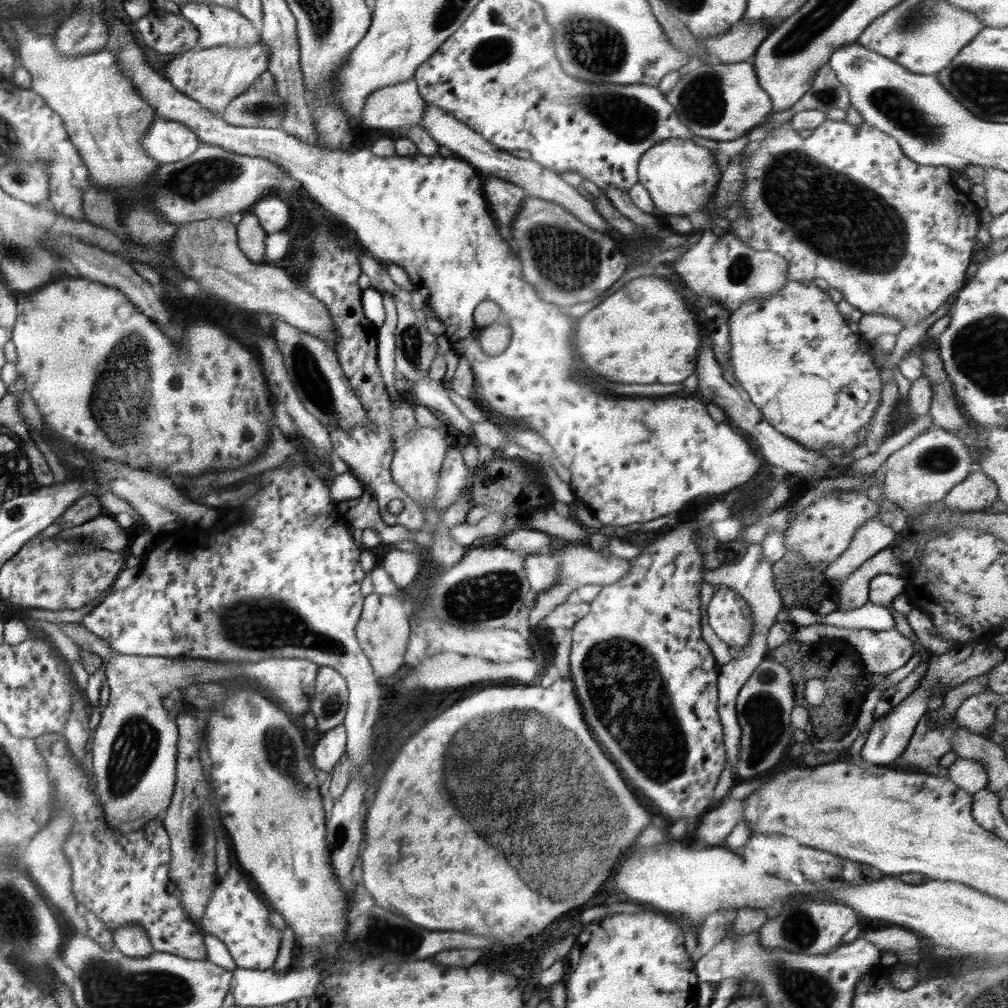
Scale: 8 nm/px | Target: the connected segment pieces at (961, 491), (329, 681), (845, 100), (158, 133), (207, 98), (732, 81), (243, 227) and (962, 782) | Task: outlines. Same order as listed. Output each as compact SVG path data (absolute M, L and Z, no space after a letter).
M982 470L970 474L948 491L944 497L944 509L952 513L987 510L999 500L996 483Z
M318 666L315 695L309 706L318 721L318 732L324 733L343 723L349 701L347 685L346 679L332 667Z
M826 64L819 68L812 86L790 108L790 118L803 110L828 112L833 108L847 110L851 106L848 89L838 80L836 73Z
M155 117L143 134L141 145L147 155L159 164L170 164L188 158L200 143L196 133L185 124Z
M260 39L249 47L216 47L180 53L166 64L166 74L174 88L200 103L215 117L220 117L232 99L252 87L256 78L267 71L267 44Z
M751 60L732 64L714 62L712 64L697 63L692 65L690 71L681 75L674 88L664 95L666 100L676 109L680 122L685 124L696 137L707 138L720 143L746 137L755 127L766 122L766 119L773 114L772 101L768 93L759 85Z
M246 214L237 226L237 245L248 260L263 264L266 232L254 214Z
M958 757L947 768L947 771L947 777L968 794L972 795L983 788L987 788L989 778L986 769L980 764L979 760Z

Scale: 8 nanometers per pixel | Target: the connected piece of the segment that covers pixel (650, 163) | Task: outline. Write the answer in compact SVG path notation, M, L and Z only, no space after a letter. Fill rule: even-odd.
M668 138L644 152L638 163L638 183L648 189L660 218L666 214L689 216L712 205L712 196L721 174L715 156L692 140Z

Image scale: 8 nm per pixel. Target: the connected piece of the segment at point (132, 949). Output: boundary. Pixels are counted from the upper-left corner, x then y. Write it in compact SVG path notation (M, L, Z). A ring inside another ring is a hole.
M140 926L116 928L112 933L114 947L130 958L144 958L155 951L148 933Z

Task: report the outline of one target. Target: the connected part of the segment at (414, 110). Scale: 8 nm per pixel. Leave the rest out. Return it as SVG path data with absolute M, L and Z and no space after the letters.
M406 82L379 88L366 99L360 122L362 128L422 127L425 100L420 96L417 82Z

